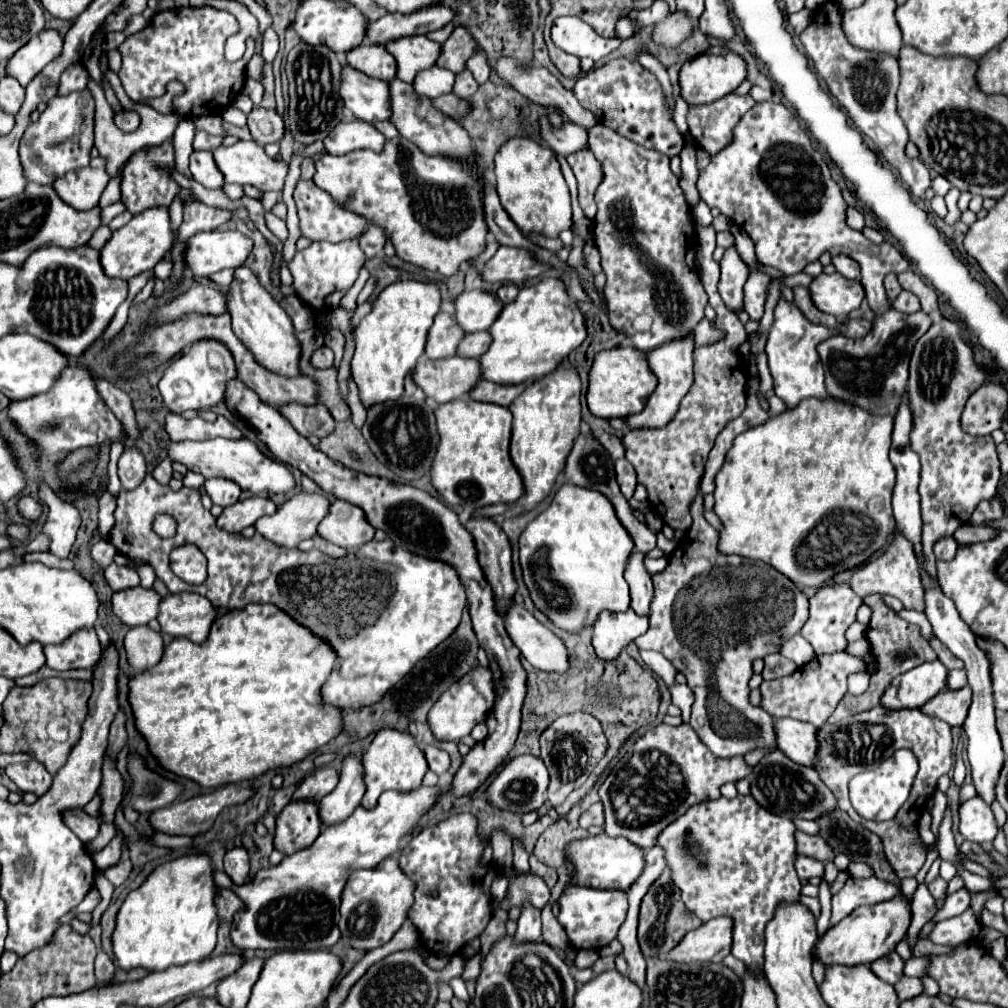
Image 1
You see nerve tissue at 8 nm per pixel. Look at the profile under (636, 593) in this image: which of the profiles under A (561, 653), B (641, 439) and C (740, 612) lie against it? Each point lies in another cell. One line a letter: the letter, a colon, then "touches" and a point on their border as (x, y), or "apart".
A: apart
B: apart
C: touches (652, 595)

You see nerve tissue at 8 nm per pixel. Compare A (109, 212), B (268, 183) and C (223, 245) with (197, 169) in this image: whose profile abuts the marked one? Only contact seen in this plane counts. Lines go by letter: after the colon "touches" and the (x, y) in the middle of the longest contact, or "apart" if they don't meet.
A: apart
B: touches (217, 166)
C: apart

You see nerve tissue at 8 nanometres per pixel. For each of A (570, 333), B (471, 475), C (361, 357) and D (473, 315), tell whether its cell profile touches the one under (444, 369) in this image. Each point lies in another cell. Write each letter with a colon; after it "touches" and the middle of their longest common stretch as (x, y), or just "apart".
A: touches (479, 368)
B: touches (451, 400)
C: touches (415, 365)
D: apart

